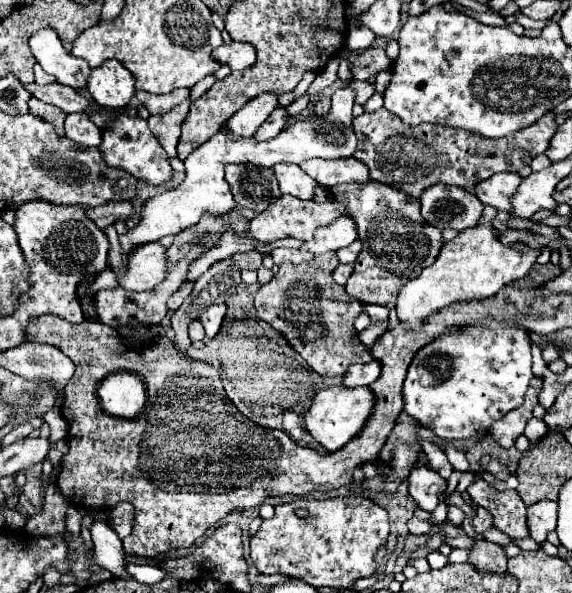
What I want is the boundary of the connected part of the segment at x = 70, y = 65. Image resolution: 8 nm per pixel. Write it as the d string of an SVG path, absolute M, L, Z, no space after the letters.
M38 29L38 33L30 37L30 49L42 69L54 75L58 83L68 85L72 89L82 89L86 85L88 75L92 71L90 65L70 55L62 47L62 41L58 41L58 33L54 33L54 29Z

